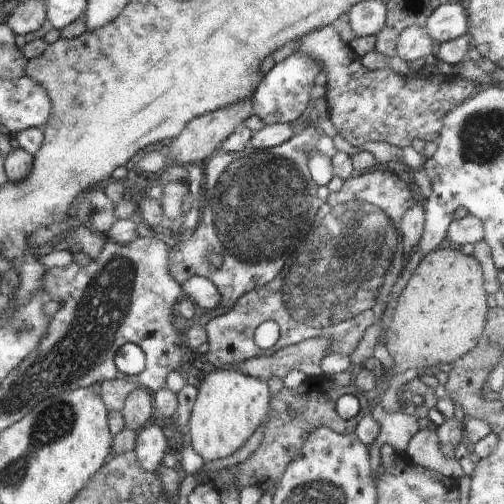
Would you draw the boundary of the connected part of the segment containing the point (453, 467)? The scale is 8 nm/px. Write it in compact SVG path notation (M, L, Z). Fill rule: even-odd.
M426 428L416 432L410 439L404 455L414 464L436 470L440 477L447 477L449 480L459 479L468 472L468 464L459 463L454 457L446 458L440 452L437 430Z

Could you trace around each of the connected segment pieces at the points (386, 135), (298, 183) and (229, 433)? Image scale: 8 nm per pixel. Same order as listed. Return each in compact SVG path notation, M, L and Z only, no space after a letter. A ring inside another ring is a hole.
M332 24L308 32L292 46L300 56L314 58L326 74L328 115L338 136L352 146L376 141L404 148L410 146L414 138L436 141L444 116L473 97L479 89L477 83L459 74L427 76L414 72L411 76L399 76L389 67L369 71L360 63L361 57L340 39Z
M312 126L304 128L300 134L295 134L282 144L269 149L252 149L246 152L215 152L207 159L203 167L206 174L206 184L210 186L210 194L206 196L204 210L200 214L196 230L192 236L182 239L168 250L168 272L179 282L185 283L191 276L198 275L212 282L220 292L219 304L232 308L238 299L246 292L268 284L274 280L284 263L291 261L295 252L302 252L305 235L314 225L317 210L323 200L316 195L318 186L308 170L308 153L316 150L315 144L320 135ZM210 250L223 256L220 268L212 266L208 260Z
M230 367L206 373L188 420L188 434L194 452L205 462L226 458L236 452L265 420L271 395L267 382Z

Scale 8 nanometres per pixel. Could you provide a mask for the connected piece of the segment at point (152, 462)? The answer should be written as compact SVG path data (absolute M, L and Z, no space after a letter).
M160 421L138 430L134 451L142 468L150 472L158 468L166 454L166 436L162 432Z

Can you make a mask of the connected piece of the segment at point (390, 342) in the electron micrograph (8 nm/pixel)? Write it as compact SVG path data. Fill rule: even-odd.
M451 247L434 249L422 258L417 264L412 278L406 283L406 288L400 292L398 296L398 302L396 302L396 308L392 312L392 320L388 324L388 330L386 330L386 344L385 348L390 353L392 360L394 360L394 373L406 372L410 368L416 368L417 370L427 369L429 366L436 366L439 364L450 364L454 361L458 361L461 356L468 354L470 350L476 348L479 337L483 333L484 327L486 326L486 313L488 312L488 305L486 302L487 292L484 290L484 277L482 276L482 267L480 263L473 257L473 255L466 255L461 250L454 249Z

